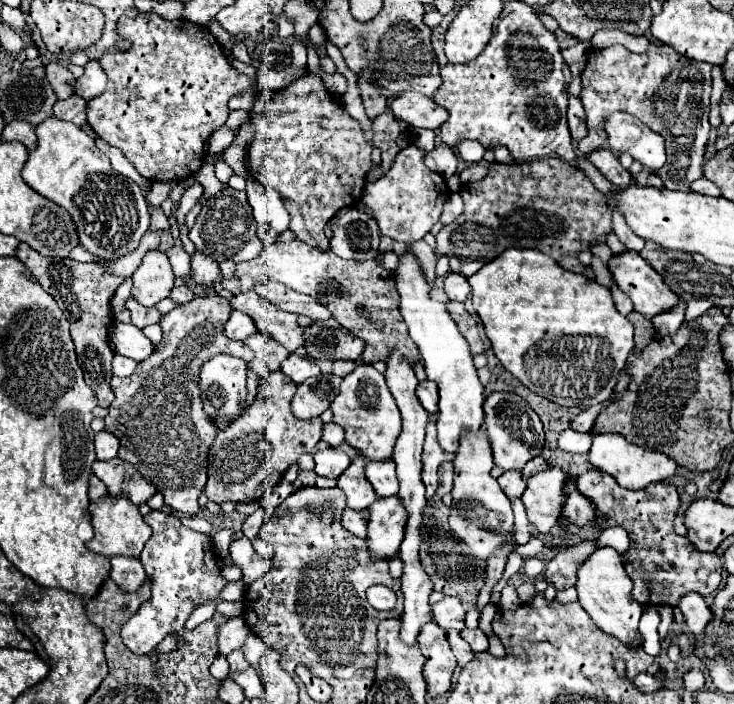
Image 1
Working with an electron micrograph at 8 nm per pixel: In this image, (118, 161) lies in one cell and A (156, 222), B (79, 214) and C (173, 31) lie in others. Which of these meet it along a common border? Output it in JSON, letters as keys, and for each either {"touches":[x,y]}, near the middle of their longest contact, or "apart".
{"A":"apart","B":{"touches":[111,165]},"C":{"touches":[123,156]}}

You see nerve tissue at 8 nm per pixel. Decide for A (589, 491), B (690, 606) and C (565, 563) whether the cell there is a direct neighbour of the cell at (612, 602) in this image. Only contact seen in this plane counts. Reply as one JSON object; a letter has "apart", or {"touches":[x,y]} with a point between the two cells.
{"A":{"touches":[631,581]},"B":"apart","C":{"touches":[579,565]}}

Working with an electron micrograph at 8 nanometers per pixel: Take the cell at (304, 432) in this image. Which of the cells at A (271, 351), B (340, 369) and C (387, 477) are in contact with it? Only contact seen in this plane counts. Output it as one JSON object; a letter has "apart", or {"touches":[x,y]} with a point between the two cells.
{"A":{"touches":[268,373]},"B":"apart","C":"apart"}

